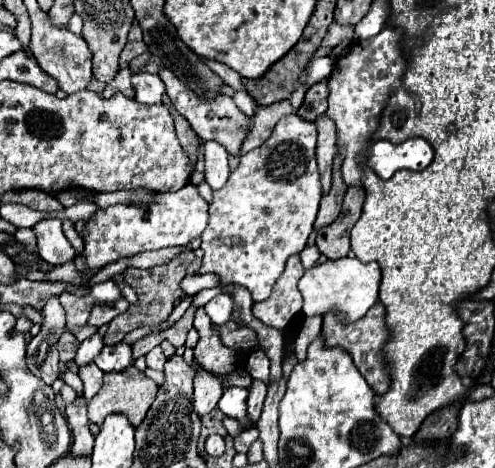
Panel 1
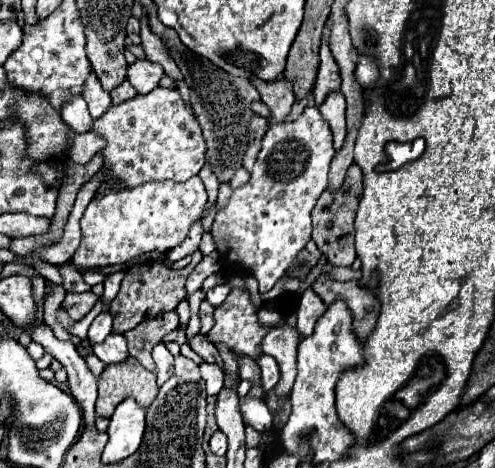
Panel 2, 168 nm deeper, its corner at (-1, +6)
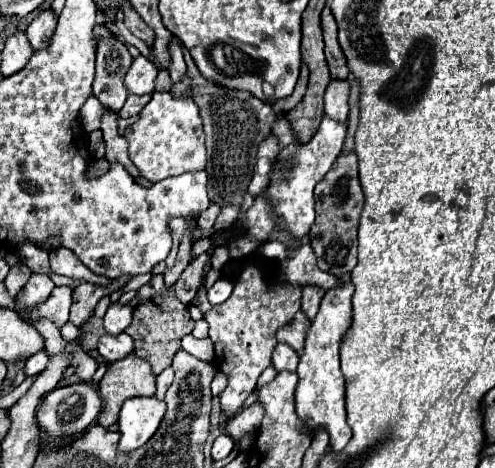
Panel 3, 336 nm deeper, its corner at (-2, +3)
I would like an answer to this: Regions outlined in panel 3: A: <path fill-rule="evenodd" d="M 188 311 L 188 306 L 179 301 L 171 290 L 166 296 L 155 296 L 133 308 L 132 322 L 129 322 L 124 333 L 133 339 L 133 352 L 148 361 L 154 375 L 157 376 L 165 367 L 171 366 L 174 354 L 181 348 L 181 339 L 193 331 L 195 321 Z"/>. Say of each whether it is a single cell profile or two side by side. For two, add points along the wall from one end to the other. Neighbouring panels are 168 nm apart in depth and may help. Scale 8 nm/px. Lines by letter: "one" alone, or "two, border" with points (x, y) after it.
A: one

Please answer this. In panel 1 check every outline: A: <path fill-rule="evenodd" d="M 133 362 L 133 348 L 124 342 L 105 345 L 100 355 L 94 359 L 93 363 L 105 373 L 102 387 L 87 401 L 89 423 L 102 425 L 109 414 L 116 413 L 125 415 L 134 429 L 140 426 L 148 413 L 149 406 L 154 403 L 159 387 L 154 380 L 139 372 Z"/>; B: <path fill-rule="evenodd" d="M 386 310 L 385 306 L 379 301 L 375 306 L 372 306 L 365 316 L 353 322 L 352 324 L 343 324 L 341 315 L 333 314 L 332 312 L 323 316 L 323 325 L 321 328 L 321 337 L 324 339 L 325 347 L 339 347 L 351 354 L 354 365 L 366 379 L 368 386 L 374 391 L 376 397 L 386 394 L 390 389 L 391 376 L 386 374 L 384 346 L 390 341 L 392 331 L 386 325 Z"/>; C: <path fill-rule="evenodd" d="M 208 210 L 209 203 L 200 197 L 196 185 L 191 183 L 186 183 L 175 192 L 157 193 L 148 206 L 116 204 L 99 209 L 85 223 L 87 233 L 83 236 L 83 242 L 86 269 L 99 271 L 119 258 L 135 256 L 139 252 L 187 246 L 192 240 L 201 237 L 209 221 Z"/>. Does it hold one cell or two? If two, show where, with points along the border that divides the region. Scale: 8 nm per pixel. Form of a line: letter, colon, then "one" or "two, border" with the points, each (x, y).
A: two, border (133, 365), (121, 371), (105, 373)
B: one
C: one

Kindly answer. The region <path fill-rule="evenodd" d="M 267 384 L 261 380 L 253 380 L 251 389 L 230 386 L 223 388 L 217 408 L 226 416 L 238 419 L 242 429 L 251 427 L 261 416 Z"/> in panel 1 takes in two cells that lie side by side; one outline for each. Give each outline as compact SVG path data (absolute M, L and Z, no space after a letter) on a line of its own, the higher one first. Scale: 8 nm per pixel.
M258 379L253 380L253 385L247 398L246 413L249 422L255 424L260 418L266 396L267 384Z
M230 386L223 388L222 396L220 396L217 408L224 412L226 416L238 419L242 429L246 429L254 425L247 420L247 398L249 389Z

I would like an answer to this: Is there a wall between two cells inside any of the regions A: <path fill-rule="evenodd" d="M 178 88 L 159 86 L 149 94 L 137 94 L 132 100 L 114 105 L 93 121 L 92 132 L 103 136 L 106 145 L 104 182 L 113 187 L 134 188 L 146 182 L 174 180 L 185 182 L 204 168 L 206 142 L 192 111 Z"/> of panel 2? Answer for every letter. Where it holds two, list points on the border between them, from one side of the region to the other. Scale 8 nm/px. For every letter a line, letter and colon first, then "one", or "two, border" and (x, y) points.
A: one

